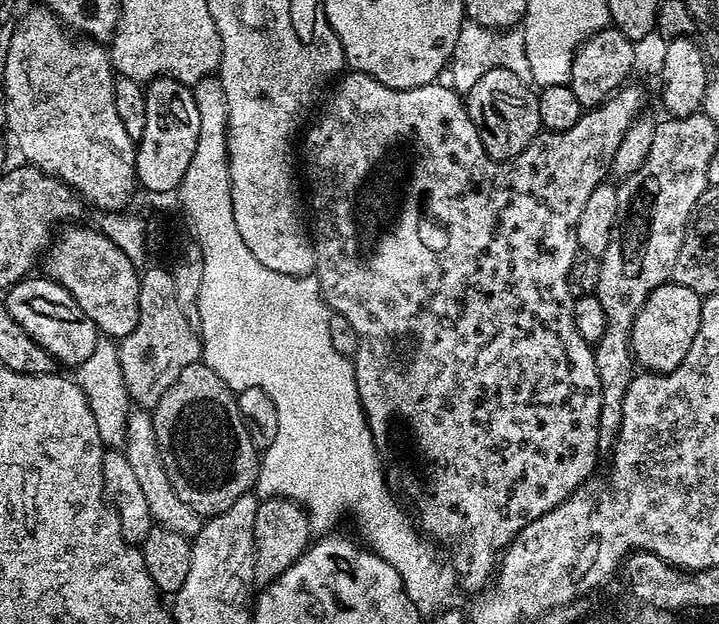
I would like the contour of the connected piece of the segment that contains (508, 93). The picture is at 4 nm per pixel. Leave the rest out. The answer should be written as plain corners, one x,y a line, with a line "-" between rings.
503,67
482,74
473,88
465,93
464,101
471,121
479,129
483,148
496,161
516,157
542,130
537,91
511,70

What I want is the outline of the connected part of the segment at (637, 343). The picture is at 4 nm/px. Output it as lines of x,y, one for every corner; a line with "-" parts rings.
665,282
648,293
642,310
634,318
630,343
632,359
645,372
675,372
686,358
694,334
698,334
701,293
675,282

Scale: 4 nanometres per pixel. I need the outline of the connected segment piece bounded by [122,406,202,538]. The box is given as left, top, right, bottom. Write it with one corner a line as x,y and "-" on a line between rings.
139,406
133,407
128,414
126,422
126,438
122,445
122,451
126,462
134,469
137,481
146,497
146,503
150,505
150,514
152,515
153,525
174,530
174,534
182,534
189,538
195,538
200,532
202,518
170,486
170,478
166,478
166,470
160,465
160,451
158,450
158,438
154,438
154,422
152,413
147,408

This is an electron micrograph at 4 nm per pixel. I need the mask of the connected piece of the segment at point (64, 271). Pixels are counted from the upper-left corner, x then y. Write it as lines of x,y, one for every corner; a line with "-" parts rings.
64,226
55,233
42,260
43,275
61,284
72,295
74,302
78,302
78,306
86,310
86,318
94,321
97,329
105,337
123,338
126,334
130,334
130,330
134,330
134,326
138,326
140,272
132,265
130,258
126,258
126,254
122,254
122,250
118,250
118,246
114,246
114,242
110,242
110,238
106,238
106,234
100,232
99,227
76,227
80,226

